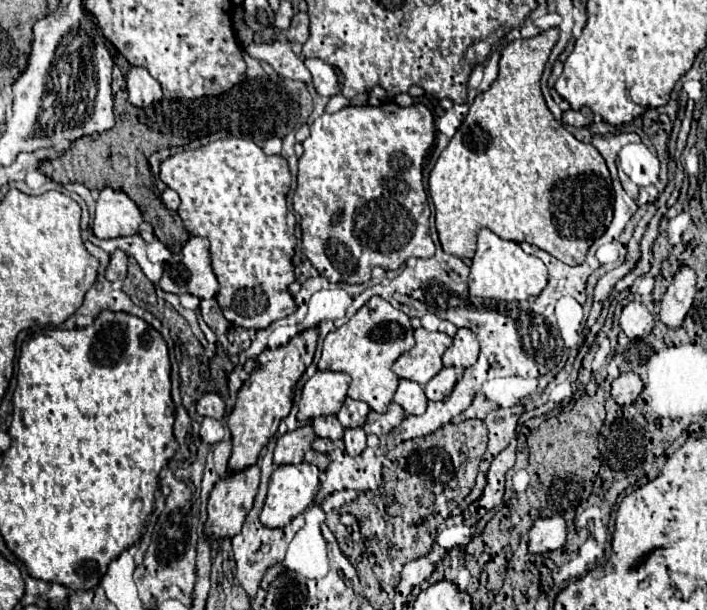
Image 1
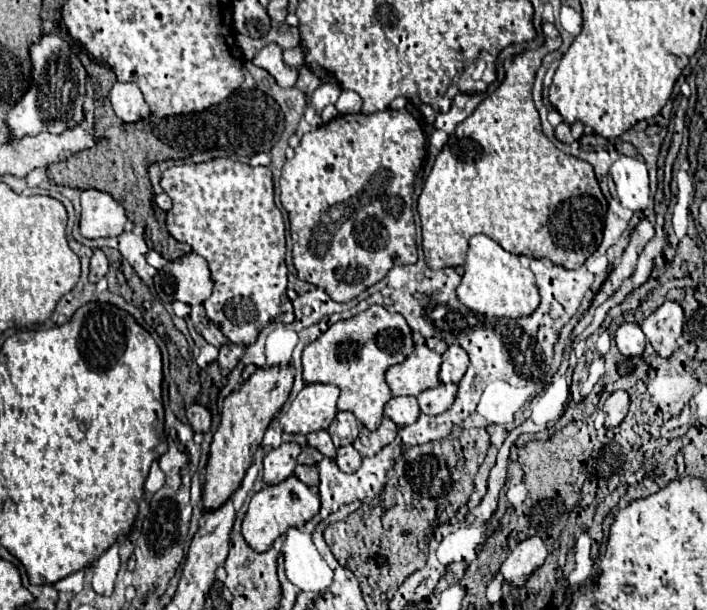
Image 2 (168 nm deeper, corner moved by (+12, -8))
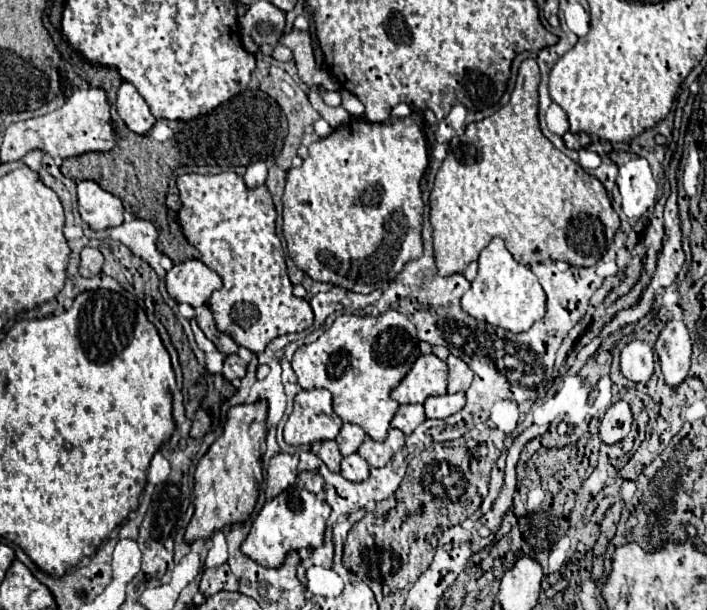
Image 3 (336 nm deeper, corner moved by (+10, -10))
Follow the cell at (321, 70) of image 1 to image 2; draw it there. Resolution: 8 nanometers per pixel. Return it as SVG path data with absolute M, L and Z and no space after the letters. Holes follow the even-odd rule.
M324 83L322 87L318 87L314 93L312 93L312 107L320 113L326 105L330 103L336 103L336 99L340 97L340 85L338 83Z

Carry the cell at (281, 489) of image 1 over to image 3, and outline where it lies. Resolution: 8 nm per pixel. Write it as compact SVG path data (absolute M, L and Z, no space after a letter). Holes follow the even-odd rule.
M292 485L260 509L256 519L252 521L248 537L242 543L242 553L264 567L280 567L284 555L290 549L312 549L322 545L328 515L328 503L318 501L310 491Z

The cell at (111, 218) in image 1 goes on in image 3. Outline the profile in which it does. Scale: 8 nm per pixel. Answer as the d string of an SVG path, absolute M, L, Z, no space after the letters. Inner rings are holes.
M78 181L78 211L92 231L118 227L124 221L122 201L94 181Z

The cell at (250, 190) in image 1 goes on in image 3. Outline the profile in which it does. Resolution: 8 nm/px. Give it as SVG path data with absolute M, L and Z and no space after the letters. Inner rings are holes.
M224 171L216 175L188 173L176 179L180 191L182 209L176 215L184 237L202 253L202 261L222 277L222 289L214 291L210 297L210 311L216 321L216 329L230 335L236 345L250 349L252 353L262 353L264 347L278 335L300 333L308 329L314 321L312 307L308 301L292 295L292 283L286 273L286 259L282 243L276 235L276 207L268 187L262 183L258 187L248 187L244 179L234 171Z

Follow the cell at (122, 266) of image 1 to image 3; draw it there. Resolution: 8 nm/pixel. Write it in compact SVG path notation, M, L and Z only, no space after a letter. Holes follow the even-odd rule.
M84 247L80 257L82 257L82 263L80 263L82 277L92 277L92 275L98 275L102 271L104 257L96 247Z

